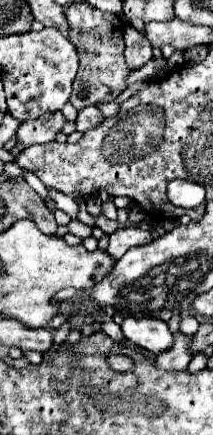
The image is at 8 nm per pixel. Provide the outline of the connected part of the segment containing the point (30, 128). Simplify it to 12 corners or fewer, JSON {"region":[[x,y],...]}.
{"region":[[61,111],[49,119],[21,123],[17,143],[23,149],[49,143],[67,119]]}

